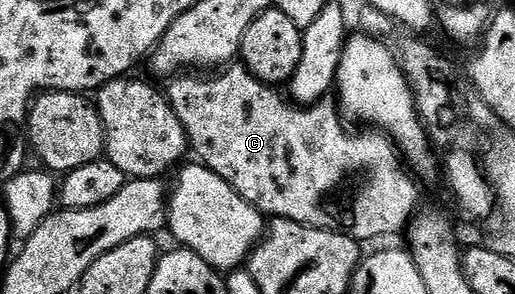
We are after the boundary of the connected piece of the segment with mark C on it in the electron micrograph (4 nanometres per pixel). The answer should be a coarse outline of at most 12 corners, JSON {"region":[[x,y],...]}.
{"region":[[242,63],[166,88],[191,152],[269,218],[361,243],[417,178]]}

